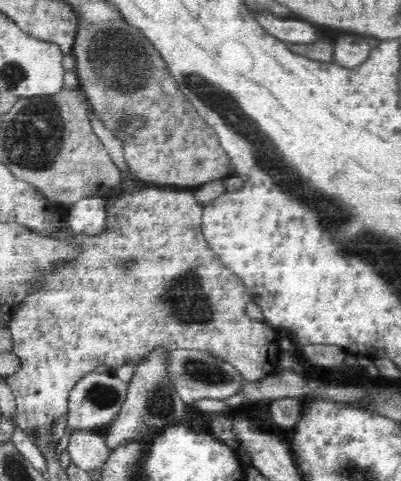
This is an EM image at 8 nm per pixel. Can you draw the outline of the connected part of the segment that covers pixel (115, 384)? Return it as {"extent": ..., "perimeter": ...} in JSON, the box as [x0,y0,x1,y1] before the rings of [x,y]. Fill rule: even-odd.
{"extent":[55,371,129,459],"perimeter":[[[97,371],[89,372],[84,378],[81,378],[70,391],[67,404],[67,422],[63,437],[55,446],[58,459],[62,452],[67,450],[69,439],[74,431],[82,429],[94,429],[104,424],[110,424],[124,404],[127,397],[127,388],[129,383],[120,380],[111,371],[100,373]]]}

